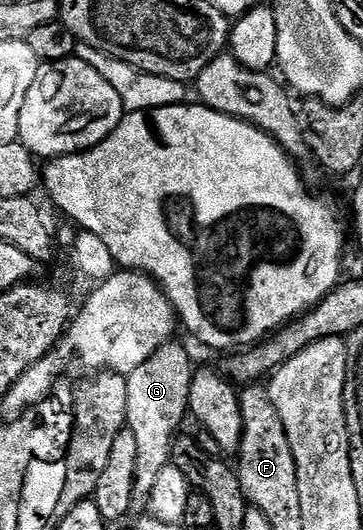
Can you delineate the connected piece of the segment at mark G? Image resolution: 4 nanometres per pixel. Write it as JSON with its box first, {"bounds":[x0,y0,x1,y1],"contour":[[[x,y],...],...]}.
{"bounds":[126,340,196,500],"contour":[[[172,340],[166,342],[160,350],[155,352],[153,356],[149,356],[149,360],[145,360],[145,364],[141,364],[141,368],[137,368],[133,373],[126,375],[128,382],[128,412],[126,425],[133,432],[133,436],[137,436],[137,472],[135,473],[135,497],[139,500],[150,499],[151,493],[154,490],[154,484],[157,482],[157,476],[160,475],[161,470],[166,466],[172,465],[171,450],[174,448],[174,442],[177,435],[180,433],[179,425],[186,420],[187,414],[189,418],[189,411],[193,406],[193,399],[191,397],[191,385],[193,384],[193,376],[195,375],[196,367],[191,366],[191,354],[185,347],[179,343],[179,340]]]}

